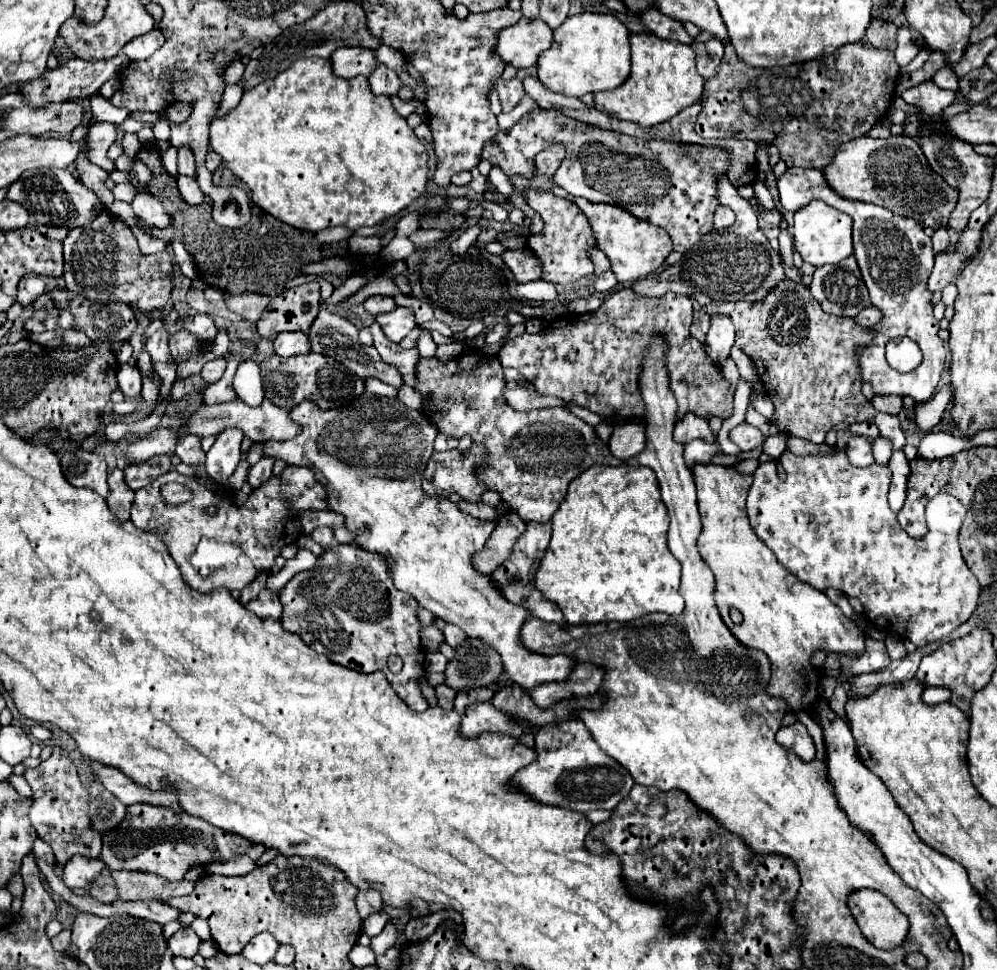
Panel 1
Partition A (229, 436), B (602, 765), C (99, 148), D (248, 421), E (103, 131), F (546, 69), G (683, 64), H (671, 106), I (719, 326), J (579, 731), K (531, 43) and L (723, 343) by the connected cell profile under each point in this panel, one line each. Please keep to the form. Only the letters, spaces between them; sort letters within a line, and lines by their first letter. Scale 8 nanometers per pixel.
A
B J
C E
D
F
G H
I L
K

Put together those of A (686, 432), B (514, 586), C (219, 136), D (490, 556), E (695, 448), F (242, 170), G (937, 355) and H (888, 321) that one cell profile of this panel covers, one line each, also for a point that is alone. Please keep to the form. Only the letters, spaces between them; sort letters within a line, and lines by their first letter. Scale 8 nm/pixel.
A
B
C F
D
E
G H

